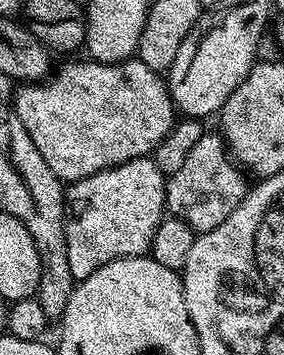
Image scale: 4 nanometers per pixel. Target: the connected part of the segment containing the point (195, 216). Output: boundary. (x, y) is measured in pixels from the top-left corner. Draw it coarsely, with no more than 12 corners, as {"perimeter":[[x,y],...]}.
{"perimeter":[[202,133],[168,176],[165,210],[195,233],[249,194],[224,138]]}

